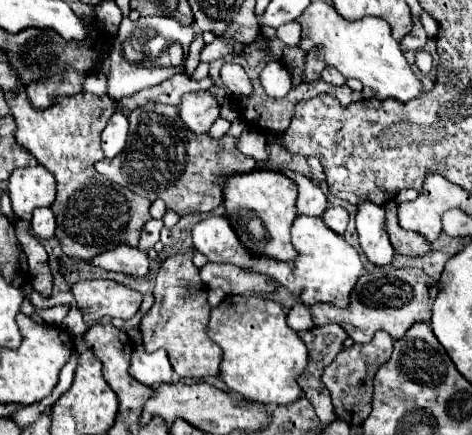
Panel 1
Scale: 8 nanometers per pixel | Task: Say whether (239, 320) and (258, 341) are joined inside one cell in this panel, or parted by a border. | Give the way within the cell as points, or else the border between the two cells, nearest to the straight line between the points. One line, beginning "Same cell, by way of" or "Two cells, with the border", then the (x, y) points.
Same cell, by way of (244, 334)

